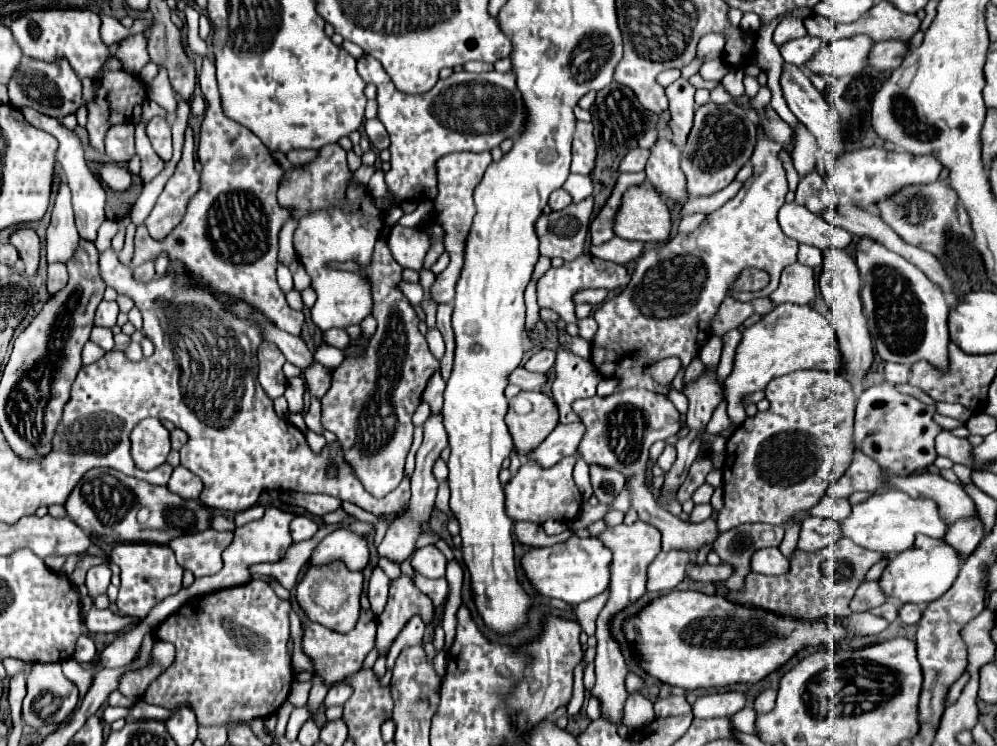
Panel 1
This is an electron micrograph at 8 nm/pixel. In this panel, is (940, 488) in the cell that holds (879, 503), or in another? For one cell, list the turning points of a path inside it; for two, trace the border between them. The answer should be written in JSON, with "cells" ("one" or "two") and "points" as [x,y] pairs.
{"cells":"two","points":[[889,486],[902,490],[905,494],[909,494],[911,498],[930,498],[933,500],[937,504],[940,517],[948,527]]}

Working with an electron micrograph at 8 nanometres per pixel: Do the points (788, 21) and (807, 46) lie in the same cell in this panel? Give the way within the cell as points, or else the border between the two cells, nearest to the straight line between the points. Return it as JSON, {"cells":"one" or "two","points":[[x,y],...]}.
{"cells":"two","points":[[779,47],[781,46],[781,44],[784,44],[789,40],[794,40],[795,38],[800,38],[808,35]]}

